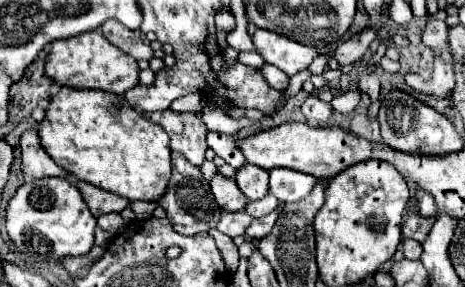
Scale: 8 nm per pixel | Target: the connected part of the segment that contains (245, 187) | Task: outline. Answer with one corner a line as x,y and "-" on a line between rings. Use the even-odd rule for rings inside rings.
246,164
236,172
236,184
248,200
258,200
268,194
268,172
254,164

